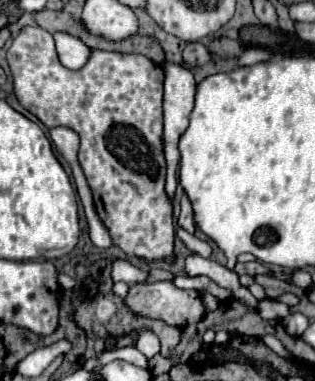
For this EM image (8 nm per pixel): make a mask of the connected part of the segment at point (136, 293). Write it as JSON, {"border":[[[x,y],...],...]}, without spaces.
{"border":[[[173,281],[131,285],[125,303],[139,315],[163,319],[175,327],[199,323],[205,317],[201,293],[195,289],[179,289]]]}

